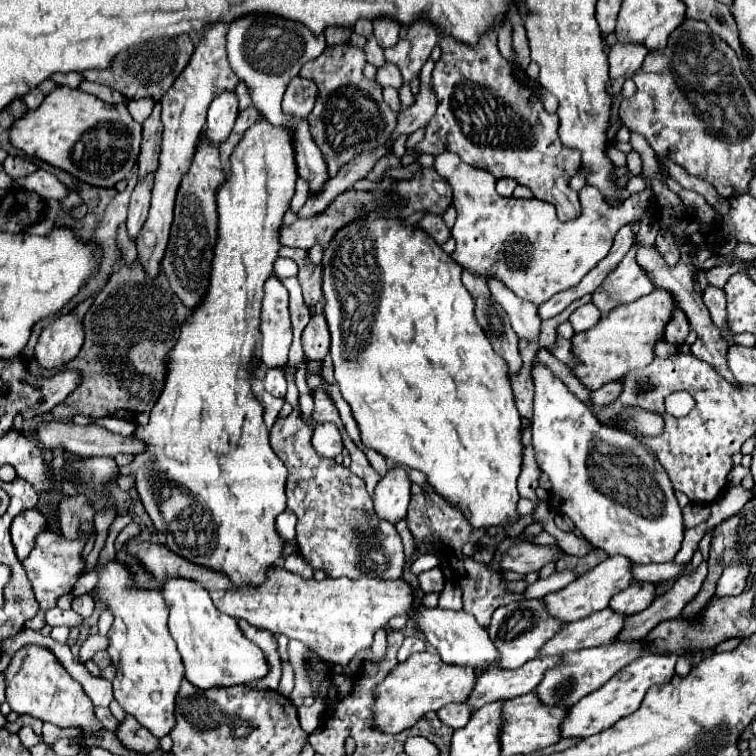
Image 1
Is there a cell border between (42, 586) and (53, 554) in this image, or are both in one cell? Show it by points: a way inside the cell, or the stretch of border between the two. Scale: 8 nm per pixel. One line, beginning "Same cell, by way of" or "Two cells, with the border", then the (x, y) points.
Same cell, by way of (45, 570)

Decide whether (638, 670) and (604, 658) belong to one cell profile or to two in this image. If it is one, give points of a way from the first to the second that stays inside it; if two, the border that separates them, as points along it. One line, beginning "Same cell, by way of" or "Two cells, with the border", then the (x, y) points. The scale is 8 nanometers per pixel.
Two cells, with the border (576, 705), (578, 701), (581, 701), (584, 697), (589, 696), (590, 693), (605, 685), (620, 669), (626, 668), (626, 665), (648, 653)

